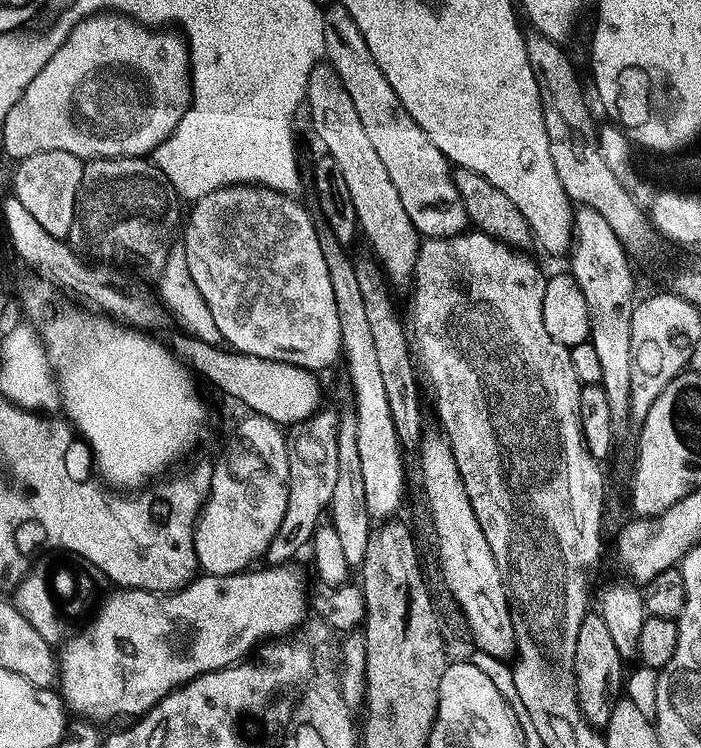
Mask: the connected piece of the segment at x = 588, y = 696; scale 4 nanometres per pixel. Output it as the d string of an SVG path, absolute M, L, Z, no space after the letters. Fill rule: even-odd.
M589 614L582 618L582 626L578 626L578 646L574 650L574 674L576 675L576 693L582 714L591 722L592 727L604 730L608 724L611 711L616 707L617 701L621 699L622 689L626 684L625 661L621 660L614 641L610 638L610 629L606 622L598 614Z

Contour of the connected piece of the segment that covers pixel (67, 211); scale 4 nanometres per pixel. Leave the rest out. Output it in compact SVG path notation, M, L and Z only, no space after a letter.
M42 150L42 154L30 154L15 165L16 174L12 178L11 191L18 198L18 202L22 202L22 206L26 206L26 210L30 210L30 214L34 214L38 226L42 226L42 230L46 230L46 234L64 238L71 230L76 213L76 195L82 182L84 165L85 161L74 154L66 154L66 150Z

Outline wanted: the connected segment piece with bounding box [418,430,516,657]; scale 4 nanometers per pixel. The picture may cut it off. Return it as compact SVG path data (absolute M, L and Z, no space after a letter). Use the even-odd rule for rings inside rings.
M436 432L423 433L418 458L424 494L432 514L432 528L436 531L436 548L440 551L440 576L453 602L460 607L473 642L484 648L488 656L511 657L516 643L502 574L498 562L494 562L494 554L490 554L490 542L486 542L486 534L482 534L482 526L478 526L478 518L474 518L474 506L470 506L448 437Z

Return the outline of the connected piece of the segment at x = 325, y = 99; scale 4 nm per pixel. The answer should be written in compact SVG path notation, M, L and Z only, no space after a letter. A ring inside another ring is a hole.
M319 64L310 74L305 96L306 112L310 114L310 122L317 138L325 147L327 155L338 162L346 185L352 195L352 204L357 212L358 225L368 235L368 240L376 250L377 257L386 271L386 276L393 285L413 283L416 274L422 238L410 222L410 216L386 171L386 166L378 156L378 150L370 143L370 138L363 129L358 110L351 101L350 94L342 85L337 72L329 64Z

